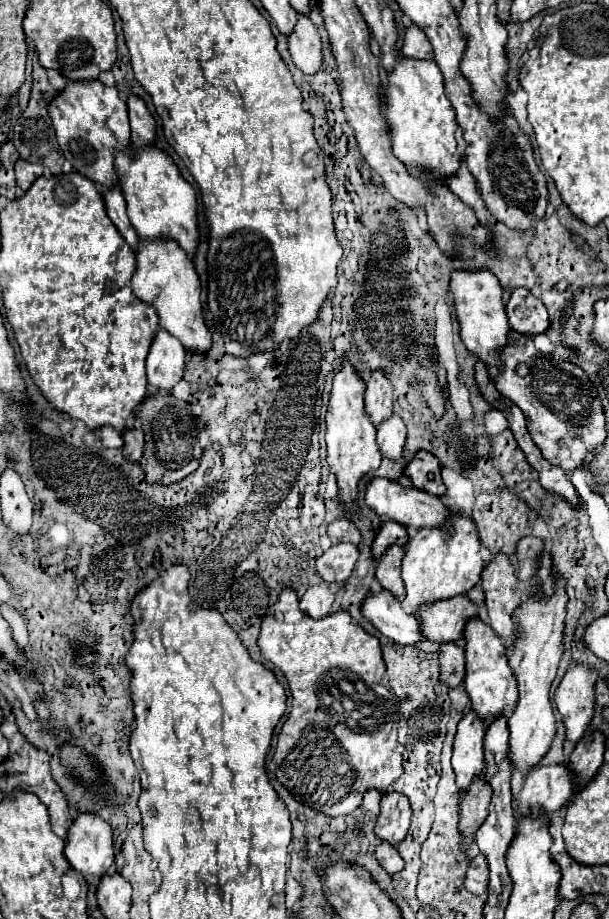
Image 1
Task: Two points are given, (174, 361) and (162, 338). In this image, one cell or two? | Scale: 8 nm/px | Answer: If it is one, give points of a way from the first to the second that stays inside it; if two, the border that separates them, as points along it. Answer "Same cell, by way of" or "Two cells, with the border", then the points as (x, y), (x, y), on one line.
Same cell, by way of (170, 350)

